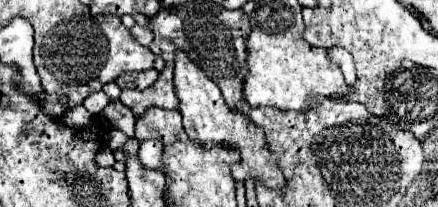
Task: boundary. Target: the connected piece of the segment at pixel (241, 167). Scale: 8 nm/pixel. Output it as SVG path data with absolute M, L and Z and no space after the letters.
M177 51L177 57L175 57L175 91L181 101L179 111L183 115L183 127L193 143L199 143L199 145L217 143L217 145L225 145L229 149L239 151L241 161L233 163L233 179L237 183L245 183L247 179L253 179L263 183L267 189L279 189L279 191L285 189L285 179L281 171L275 169L275 161L267 151L263 131L255 127L241 111L227 109L217 83L207 79L203 71L195 63L191 63L191 59L183 51Z

